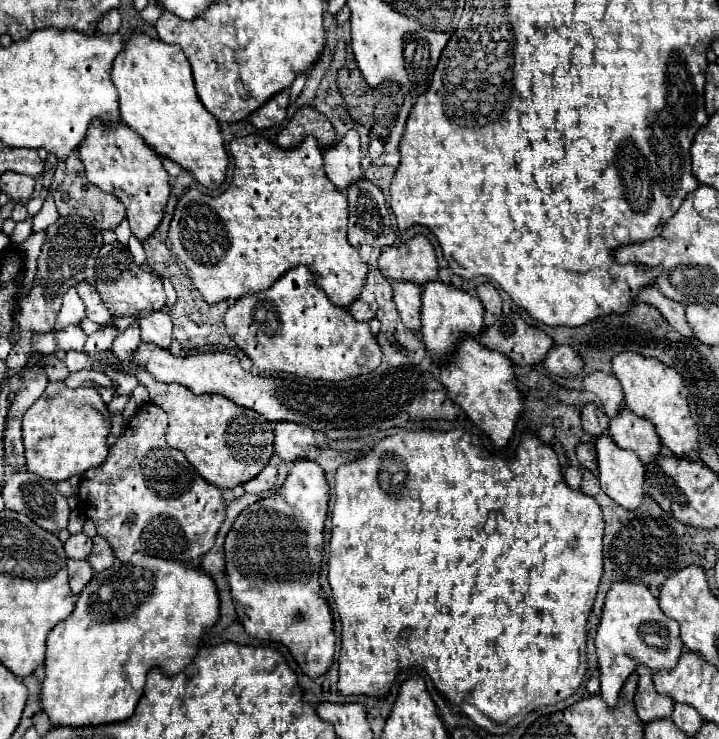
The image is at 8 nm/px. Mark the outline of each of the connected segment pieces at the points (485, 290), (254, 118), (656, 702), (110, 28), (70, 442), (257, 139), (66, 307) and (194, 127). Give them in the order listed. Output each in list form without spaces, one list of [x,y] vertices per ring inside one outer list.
[[[481,283],[477,287],[477,295],[485,307],[485,325],[493,325],[501,315],[501,297],[491,283]]]
[[[289,89],[277,93],[275,97],[271,97],[261,109],[257,109],[253,115],[251,115],[251,123],[257,127],[257,129],[265,129],[265,127],[273,127],[277,123],[281,123],[285,119],[285,111],[287,111],[287,105],[289,105]]]
[[[639,665],[637,675],[639,675],[639,685],[637,685],[637,693],[635,693],[635,709],[637,709],[637,715],[641,717],[641,721],[649,723],[653,719],[671,717],[673,699],[669,695],[657,693],[653,689],[653,679],[651,679],[649,667]]]
[[[111,9],[97,25],[97,33],[103,33],[103,35],[111,35],[111,33],[117,33],[119,31],[119,25],[121,25],[121,17],[117,13],[117,9]]]
[[[49,383],[45,393],[23,415],[27,469],[49,481],[83,475],[93,465],[101,465],[101,461],[105,461],[109,451],[105,437],[109,435],[109,429],[107,405],[95,387],[71,389],[65,383]]]
[[[245,135],[245,137],[233,139],[229,143],[229,151],[231,151],[231,155],[235,159],[235,169],[237,169],[237,173],[233,173],[233,181],[231,181],[229,189],[223,195],[215,195],[215,197],[201,193],[197,187],[185,189],[185,193],[177,199],[175,213],[173,213],[173,219],[171,219],[171,225],[169,225],[167,247],[169,247],[171,255],[181,263],[183,273],[191,277],[193,285],[199,289],[199,293],[203,295],[203,299],[207,303],[219,303],[223,299],[243,297],[245,293],[257,293],[261,289],[267,289],[267,285],[271,285],[277,277],[281,277],[285,271],[293,269],[297,265],[311,265],[311,271],[313,271],[313,275],[319,281],[319,287],[327,287],[327,297],[333,303],[337,303],[339,307],[347,307],[353,299],[357,299],[357,295],[361,293],[361,287],[363,287],[363,279],[365,279],[365,273],[367,273],[367,265],[359,259],[357,247],[353,247],[347,241],[347,237],[345,237],[347,213],[349,213],[347,211],[347,195],[345,195],[345,191],[333,187],[333,183],[325,175],[325,171],[323,171],[323,157],[321,157],[321,149],[319,149],[317,139],[315,137],[305,137],[305,141],[299,147],[295,147],[295,149],[281,149],[281,147],[273,145],[269,139],[265,139],[261,135]]]
[[[71,287],[71,289],[63,295],[63,307],[61,307],[57,319],[59,319],[59,321],[57,321],[55,329],[61,329],[61,327],[65,327],[65,325],[79,323],[79,321],[85,319],[85,305],[83,305],[81,297],[77,297],[75,287]]]
[[[133,31],[113,61],[111,81],[119,93],[121,121],[137,131],[151,149],[183,165],[183,169],[191,171],[209,189],[217,189],[223,183],[229,157],[221,129],[217,119],[201,105],[189,61],[179,45],[169,45],[147,33]]]

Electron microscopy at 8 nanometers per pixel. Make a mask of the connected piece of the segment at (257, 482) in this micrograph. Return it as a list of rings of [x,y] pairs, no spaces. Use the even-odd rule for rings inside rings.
[[[267,465],[257,477],[243,483],[243,489],[247,493],[261,493],[261,491],[269,491],[275,485],[275,481],[277,481],[277,469],[273,465]]]

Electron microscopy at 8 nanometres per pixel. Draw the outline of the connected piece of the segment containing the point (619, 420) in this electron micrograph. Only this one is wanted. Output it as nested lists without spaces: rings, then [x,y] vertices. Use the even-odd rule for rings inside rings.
[[[621,407],[619,413],[609,419],[607,431],[619,447],[635,451],[643,463],[649,463],[661,449],[655,427],[649,425],[645,417],[631,413],[627,407]]]

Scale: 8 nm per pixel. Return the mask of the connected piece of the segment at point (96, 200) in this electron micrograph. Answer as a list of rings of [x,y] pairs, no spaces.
[[[89,185],[79,199],[63,201],[59,197],[55,203],[59,215],[87,217],[97,229],[115,229],[121,223],[121,219],[125,219],[123,203],[111,193],[105,193],[95,185]]]

